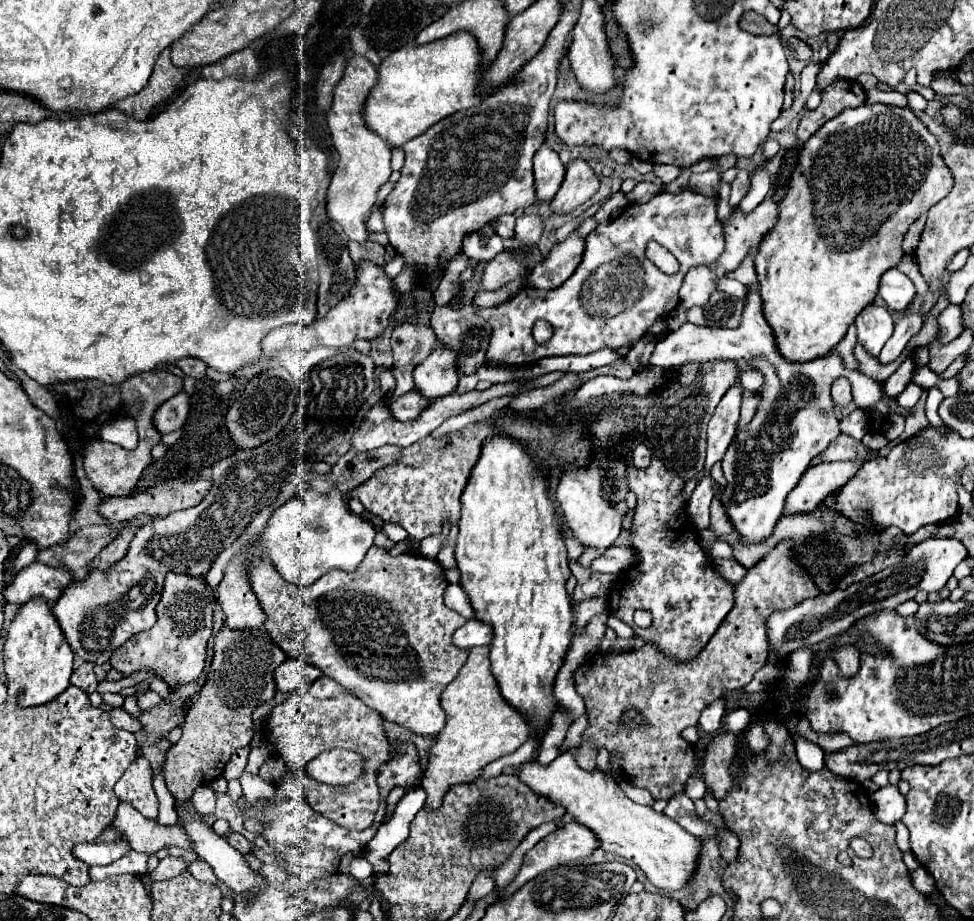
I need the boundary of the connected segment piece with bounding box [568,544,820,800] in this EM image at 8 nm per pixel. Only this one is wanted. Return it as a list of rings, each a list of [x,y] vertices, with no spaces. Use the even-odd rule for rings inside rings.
[[[790,544],[774,548],[762,564],[756,564],[738,584],[736,602],[726,620],[708,640],[704,650],[690,662],[674,662],[654,642],[648,642],[638,652],[618,656],[590,656],[576,672],[576,692],[586,702],[588,728],[582,734],[582,744],[568,750],[580,768],[592,770],[592,754],[606,748],[620,756],[622,770],[630,784],[646,788],[656,800],[670,800],[686,790],[688,778],[702,766],[692,744],[680,732],[696,726],[704,708],[720,698],[720,694],[744,688],[752,676],[766,664],[766,618],[778,608],[794,608],[806,598],[818,596],[818,588],[790,560]],[[658,664],[658,676],[650,676],[650,668]]]

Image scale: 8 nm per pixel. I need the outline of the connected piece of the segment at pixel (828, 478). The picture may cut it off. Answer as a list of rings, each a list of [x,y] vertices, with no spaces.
[[[846,460],[810,466],[802,474],[798,486],[790,492],[790,498],[786,498],[786,514],[814,510],[826,496],[840,490],[852,476],[856,476],[862,464],[864,462],[860,460]]]

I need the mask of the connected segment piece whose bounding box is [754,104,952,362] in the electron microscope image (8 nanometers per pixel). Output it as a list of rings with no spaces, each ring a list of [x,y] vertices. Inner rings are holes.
[[[862,104],[858,108],[848,108],[844,110],[840,116],[836,116],[834,120],[828,120],[818,134],[814,134],[804,148],[800,150],[798,156],[798,166],[790,178],[790,188],[786,198],[778,204],[778,224],[774,226],[772,232],[766,234],[766,238],[762,240],[760,248],[758,248],[758,256],[756,256],[756,272],[760,278],[760,296],[764,302],[764,312],[766,312],[766,320],[770,320],[770,326],[774,328],[776,340],[778,340],[778,348],[782,352],[782,356],[786,356],[792,362],[808,362],[814,360],[818,356],[824,356],[830,352],[830,348],[834,348],[846,334],[848,326],[854,322],[854,318],[868,306],[874,302],[878,288],[880,288],[880,278],[886,270],[894,268],[900,258],[902,258],[902,236],[906,234],[908,226],[912,222],[916,222],[920,218],[920,214],[928,212],[928,208],[932,208],[936,202],[940,202],[944,196],[948,196],[952,188],[952,174],[950,168],[946,168],[942,156],[940,156],[940,146],[934,138],[934,134],[930,134],[930,130],[914,116],[914,112],[910,112],[908,108],[898,108],[898,106],[884,106],[884,104]]]

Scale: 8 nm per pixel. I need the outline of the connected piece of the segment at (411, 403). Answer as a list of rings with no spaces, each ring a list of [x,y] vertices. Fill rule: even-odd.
[[[414,390],[398,400],[388,400],[388,402],[390,402],[392,416],[400,422],[416,420],[422,414],[422,410],[426,408],[426,400],[422,400],[422,396],[418,396],[418,392],[414,392]]]

